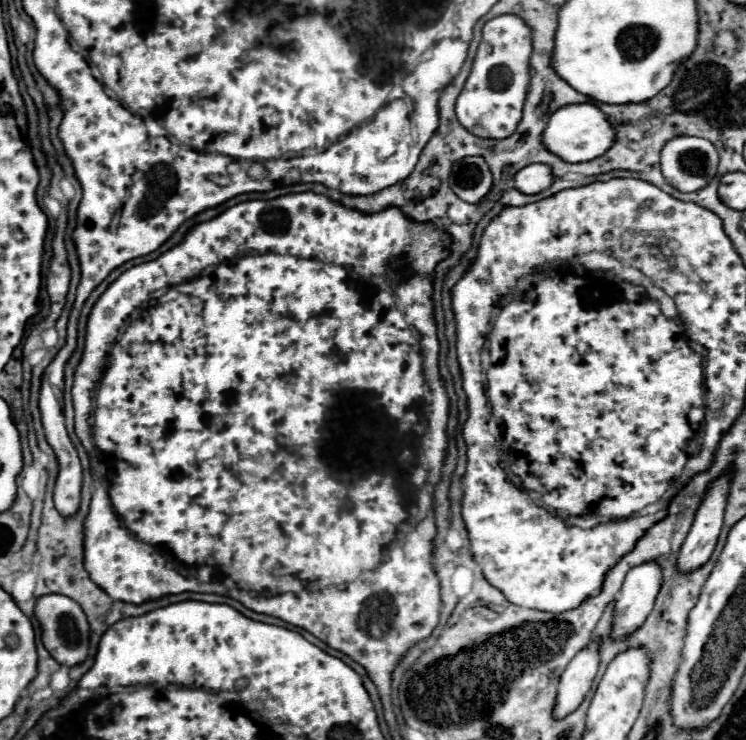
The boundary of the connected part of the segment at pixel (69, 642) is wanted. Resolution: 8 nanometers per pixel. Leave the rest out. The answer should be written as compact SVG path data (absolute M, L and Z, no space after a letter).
M44 595L36 601L34 607L34 615L40 621L42 627L42 643L44 647L50 651L50 655L66 667L74 667L78 663L82 663L88 655L88 635L90 635L90 627L86 621L84 611L80 609L78 603L74 603L70 597L66 595Z

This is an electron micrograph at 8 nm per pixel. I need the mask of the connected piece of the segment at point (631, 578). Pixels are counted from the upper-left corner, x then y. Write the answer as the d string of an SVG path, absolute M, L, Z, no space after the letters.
M642 563L628 571L614 609L612 637L622 639L646 621L660 587L662 569L658 563Z

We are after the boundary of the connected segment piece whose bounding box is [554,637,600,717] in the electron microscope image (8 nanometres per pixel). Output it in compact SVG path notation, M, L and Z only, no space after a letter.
M594 637L586 649L582 649L566 667L560 677L558 697L556 697L556 717L566 717L572 713L590 691L600 663L600 637Z

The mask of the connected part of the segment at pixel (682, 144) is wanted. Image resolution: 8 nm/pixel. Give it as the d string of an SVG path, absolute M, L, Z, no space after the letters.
M674 137L662 149L662 175L678 191L690 193L706 187L718 169L716 147L700 137Z

